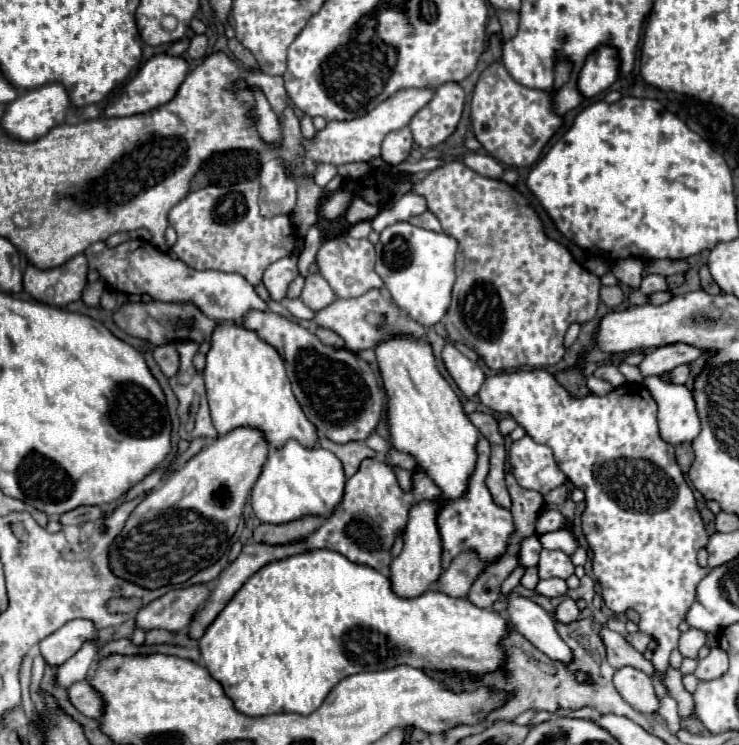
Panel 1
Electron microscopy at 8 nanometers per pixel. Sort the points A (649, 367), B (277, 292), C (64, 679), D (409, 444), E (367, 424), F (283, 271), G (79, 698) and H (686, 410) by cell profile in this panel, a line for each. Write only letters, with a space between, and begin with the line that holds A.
A
B F
C
D
E
G
H

